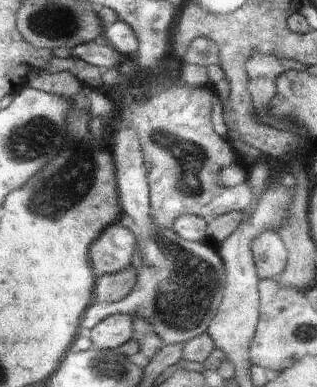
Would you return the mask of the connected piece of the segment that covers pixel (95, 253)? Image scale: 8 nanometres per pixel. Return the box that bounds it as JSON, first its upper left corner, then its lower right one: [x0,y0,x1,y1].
[89,225,135,277]

